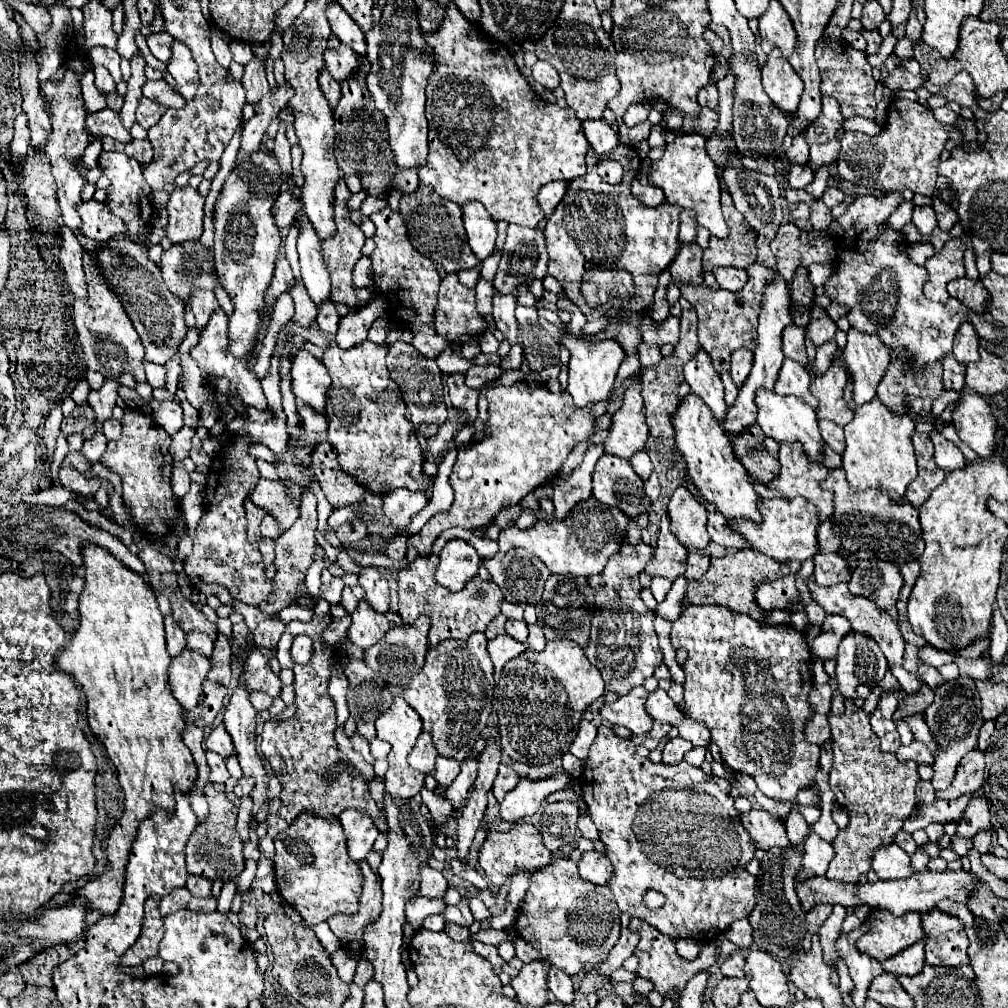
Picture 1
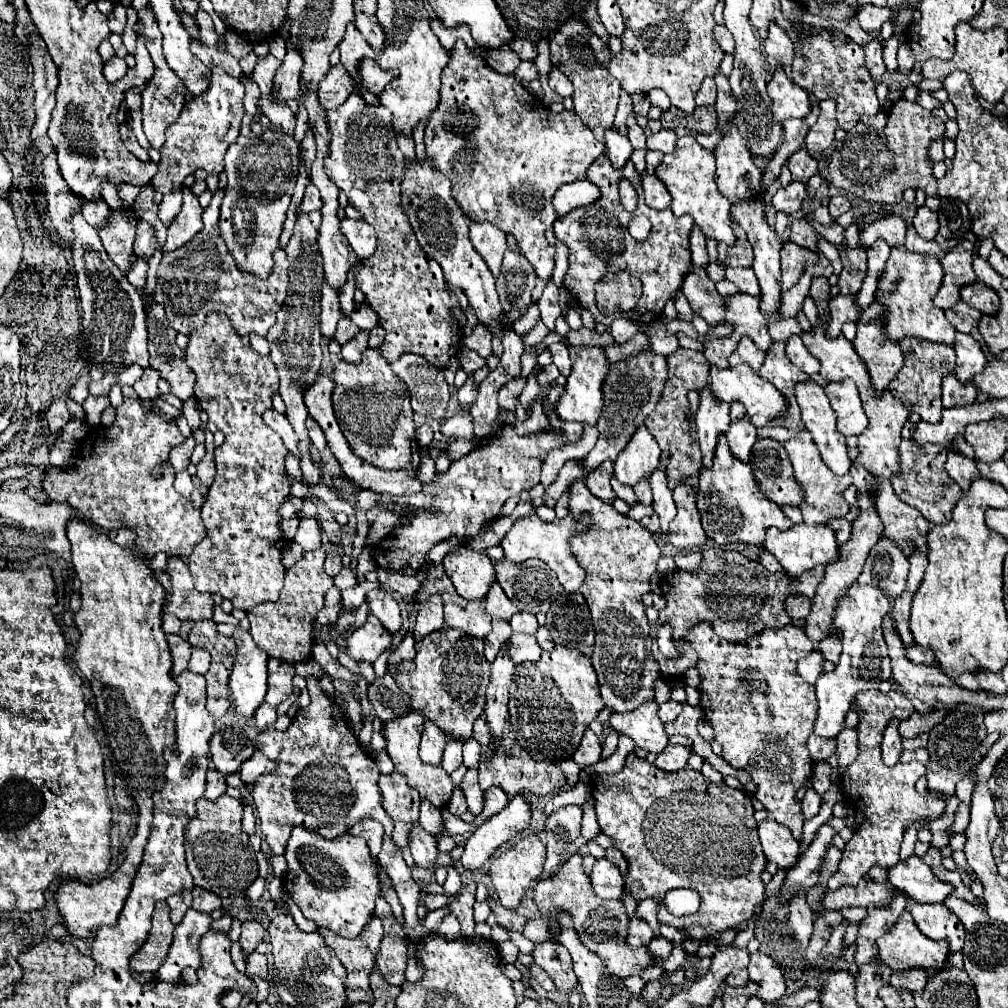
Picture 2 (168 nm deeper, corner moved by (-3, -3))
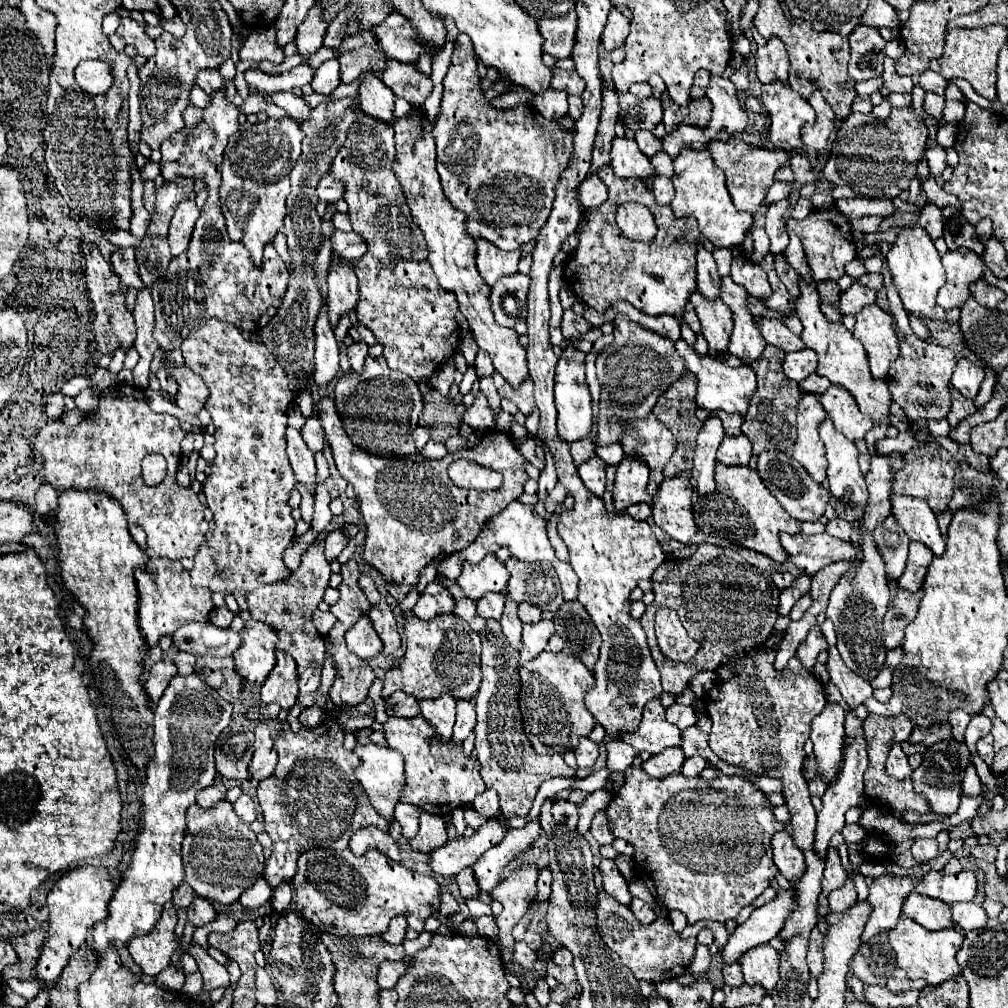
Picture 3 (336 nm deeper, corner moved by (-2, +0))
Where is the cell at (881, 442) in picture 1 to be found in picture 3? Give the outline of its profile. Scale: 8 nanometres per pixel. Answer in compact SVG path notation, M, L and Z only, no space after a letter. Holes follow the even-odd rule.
M800 280L800 298L796 300L796 314L804 324L802 330L802 342L812 348L818 354L818 368L816 374L826 376L832 384L840 384L844 386L854 400L860 406L860 412L870 416L874 420L874 428L866 434L866 442L868 448L872 452L872 456L878 456L876 452L876 442L886 438L886 430L890 428L890 390L886 380L874 380L870 370L868 370L868 360L866 360L866 350L862 346L860 340L856 340L852 336L852 332L848 332L840 322L828 322L824 318L824 314L820 312L820 300L818 300L818 292L816 292L816 284L810 282L806 284L804 280Z

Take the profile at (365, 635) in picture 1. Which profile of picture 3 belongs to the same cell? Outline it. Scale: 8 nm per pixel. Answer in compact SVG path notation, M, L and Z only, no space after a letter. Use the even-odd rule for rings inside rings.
M362 616L348 632L346 632L346 646L356 656L370 660L372 656L382 652L382 640L374 632L374 626L370 624L368 616Z

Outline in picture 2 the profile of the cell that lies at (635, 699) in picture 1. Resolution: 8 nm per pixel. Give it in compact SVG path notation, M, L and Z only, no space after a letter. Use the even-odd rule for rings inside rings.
M647 701L631 713L613 713L609 723L611 729L615 729L619 735L631 737L637 747L659 755L667 747L669 735L657 711L659 705L655 701Z

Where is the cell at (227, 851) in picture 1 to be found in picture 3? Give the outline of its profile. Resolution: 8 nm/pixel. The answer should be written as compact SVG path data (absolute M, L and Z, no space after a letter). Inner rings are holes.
M220 800L212 808L192 804L186 812L186 834L182 840L182 860L186 870L186 882L192 890L208 900L222 904L234 904L244 890L248 890L256 878L264 872L262 846L256 840L250 824L242 822L232 802Z

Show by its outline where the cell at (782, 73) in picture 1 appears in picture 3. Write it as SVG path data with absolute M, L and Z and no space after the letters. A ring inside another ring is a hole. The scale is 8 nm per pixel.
M774 80L762 85L762 102L770 114L770 142L782 144L786 142L790 148L802 148L802 128L808 122L816 120L814 108L810 108L808 100L798 96L788 84Z

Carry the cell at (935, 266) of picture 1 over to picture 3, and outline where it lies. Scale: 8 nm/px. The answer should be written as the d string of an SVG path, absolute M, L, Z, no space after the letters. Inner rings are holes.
M958 248L942 256L942 266L946 270L948 282L938 290L936 302L946 310L962 308L962 304L970 298L968 286L982 274L982 260L976 252Z

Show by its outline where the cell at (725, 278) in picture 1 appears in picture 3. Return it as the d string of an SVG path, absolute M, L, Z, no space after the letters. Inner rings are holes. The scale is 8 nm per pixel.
M734 258L732 260L732 272L730 278L744 286L750 296L754 298L766 298L772 294L772 286L766 278L766 272L758 264L750 264L746 258Z

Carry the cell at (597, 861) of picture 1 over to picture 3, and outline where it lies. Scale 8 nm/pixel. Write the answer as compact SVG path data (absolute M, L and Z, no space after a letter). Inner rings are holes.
M602 860L600 862L600 872L602 872L602 884L604 884L604 890L614 896L620 904L630 904L632 896L628 892L628 884L624 880L624 876L620 874L620 870L616 868L614 860Z

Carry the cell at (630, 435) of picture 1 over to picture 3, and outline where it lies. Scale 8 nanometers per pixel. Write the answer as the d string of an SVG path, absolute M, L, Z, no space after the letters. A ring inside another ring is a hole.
M624 456L624 460L618 464L614 492L612 492L616 510L626 510L636 502L648 500L646 494L648 476L650 476L650 468L646 468L646 464L634 460L632 456Z

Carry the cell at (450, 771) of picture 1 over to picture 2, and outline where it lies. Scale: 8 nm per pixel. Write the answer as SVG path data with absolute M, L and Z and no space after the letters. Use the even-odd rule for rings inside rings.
M449 739L449 741L447 741L445 753L443 753L443 761L441 761L441 767L443 767L447 773L453 773L453 771L459 769L459 765L463 763L463 757L461 757L463 743L465 743L465 741L461 741L461 739Z

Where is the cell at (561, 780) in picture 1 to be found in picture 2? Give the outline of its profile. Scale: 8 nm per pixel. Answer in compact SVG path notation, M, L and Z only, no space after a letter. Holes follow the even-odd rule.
M515 795L509 805L487 819L465 843L465 853L459 859L463 869L477 871L485 865L485 861L507 841L517 837L527 823L531 821L531 807L523 795Z

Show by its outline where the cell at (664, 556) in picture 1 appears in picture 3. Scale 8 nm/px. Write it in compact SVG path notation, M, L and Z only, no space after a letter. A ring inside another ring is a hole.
M652 414L648 420L638 420L628 424L624 438L620 440L626 454L642 458L650 466L650 482L646 486L648 496L654 500L664 476L662 468L670 460L676 448L676 440L664 424L660 424Z

